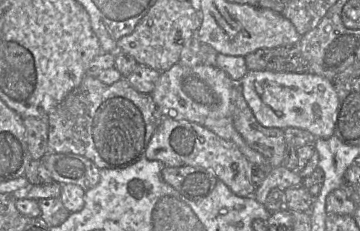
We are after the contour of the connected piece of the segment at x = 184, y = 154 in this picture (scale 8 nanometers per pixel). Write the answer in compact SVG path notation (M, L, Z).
M163 118L148 143L145 157L149 161L161 162L165 167L192 166L212 170L218 180L224 182L239 197L253 196L256 189L251 181L253 164L246 159L238 147L194 122Z

